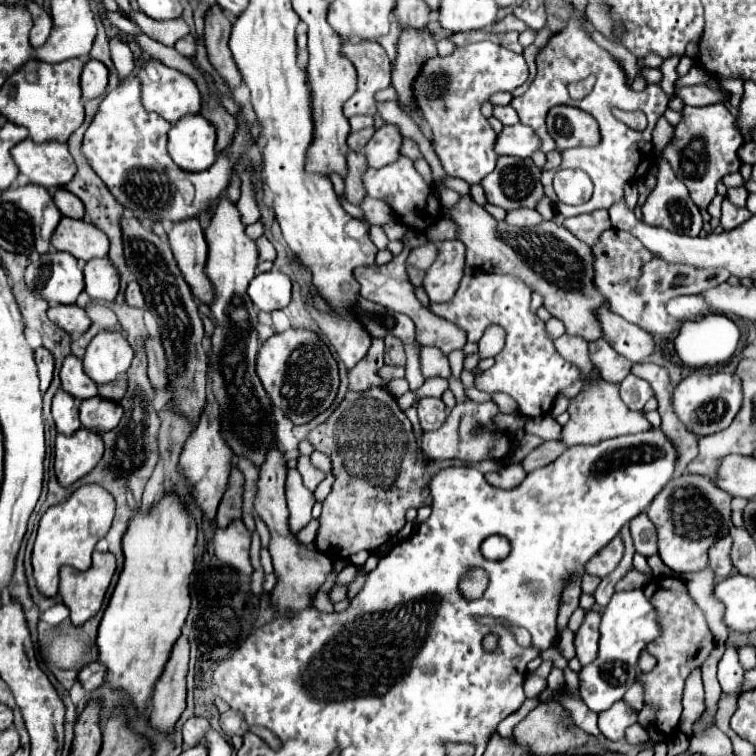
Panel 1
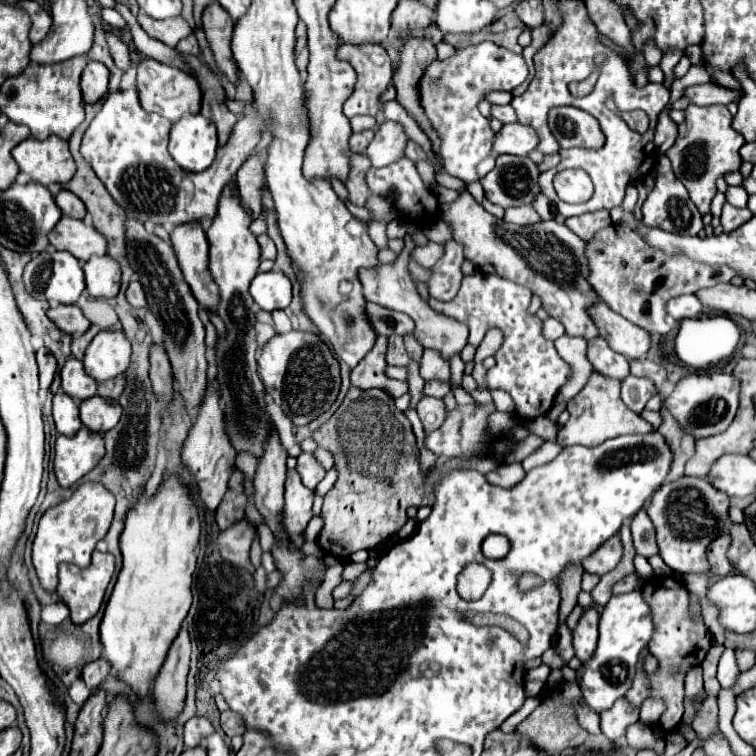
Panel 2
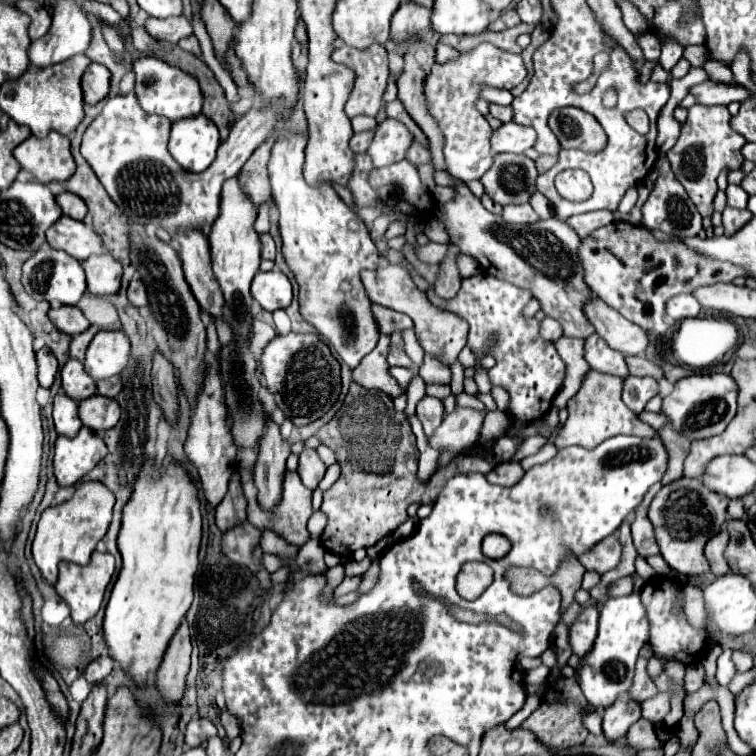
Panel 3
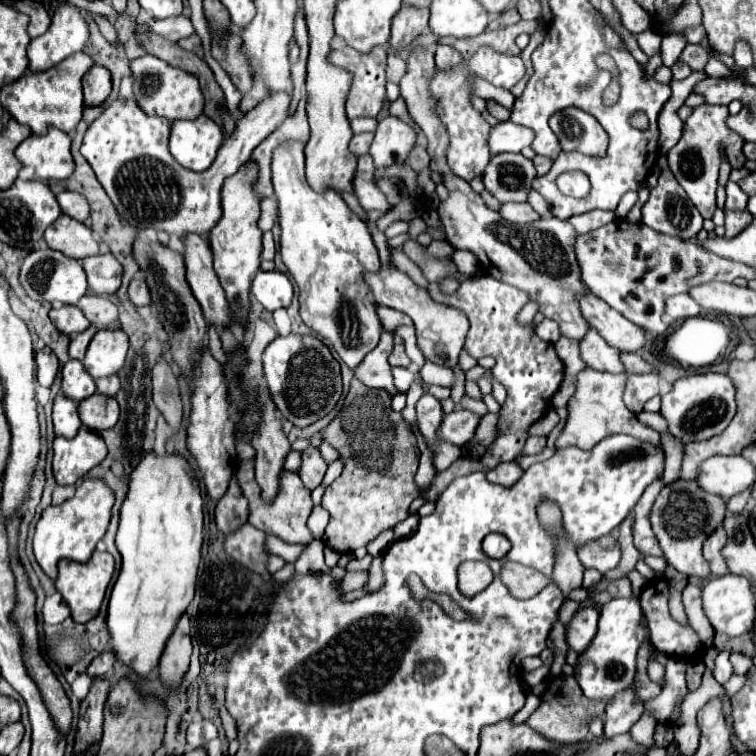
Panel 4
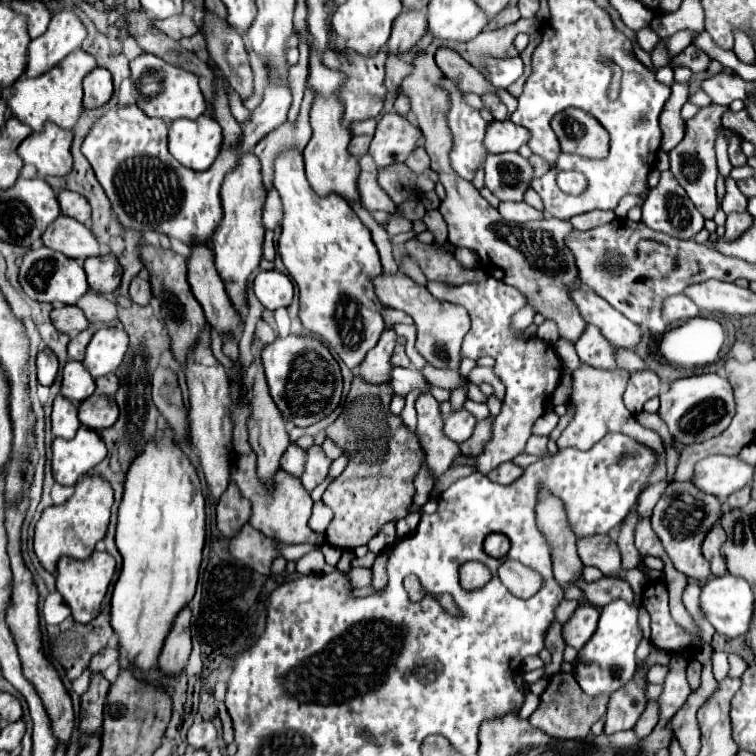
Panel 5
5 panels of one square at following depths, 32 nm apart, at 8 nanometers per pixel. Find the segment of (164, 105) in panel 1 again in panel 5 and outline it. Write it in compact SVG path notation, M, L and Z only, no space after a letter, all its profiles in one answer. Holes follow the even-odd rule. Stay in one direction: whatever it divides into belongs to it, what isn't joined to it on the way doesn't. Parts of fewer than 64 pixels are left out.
M142 52L130 62L130 80L132 80L132 94L136 98L136 106L152 118L162 120L176 120L176 118L190 118L196 120L206 112L206 100L200 92L198 78L192 72L186 72L178 66L164 62L162 58Z

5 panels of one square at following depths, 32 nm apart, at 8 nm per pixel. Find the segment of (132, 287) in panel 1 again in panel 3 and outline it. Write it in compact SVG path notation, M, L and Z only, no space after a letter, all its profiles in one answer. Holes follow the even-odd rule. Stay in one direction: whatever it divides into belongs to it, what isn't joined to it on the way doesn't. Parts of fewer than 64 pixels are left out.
M132 280L128 286L128 300L134 306L148 306L148 294L142 280Z

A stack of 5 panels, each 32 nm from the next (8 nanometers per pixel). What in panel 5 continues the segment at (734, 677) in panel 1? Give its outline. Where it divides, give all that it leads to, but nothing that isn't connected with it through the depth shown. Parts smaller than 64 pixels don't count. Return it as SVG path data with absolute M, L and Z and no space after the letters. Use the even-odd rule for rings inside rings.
M726 652L714 654L712 656L712 666L714 666L714 678L716 680L726 678L726 672L728 672L728 654Z

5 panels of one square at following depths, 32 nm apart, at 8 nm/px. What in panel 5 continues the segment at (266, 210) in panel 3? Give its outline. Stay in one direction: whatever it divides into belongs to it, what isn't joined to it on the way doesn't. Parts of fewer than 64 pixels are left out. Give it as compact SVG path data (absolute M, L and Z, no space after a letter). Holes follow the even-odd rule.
M272 186L272 190L268 192L268 198L266 198L266 206L264 206L266 230L274 230L280 220L282 220L282 200L280 200L280 194L276 192L276 188Z

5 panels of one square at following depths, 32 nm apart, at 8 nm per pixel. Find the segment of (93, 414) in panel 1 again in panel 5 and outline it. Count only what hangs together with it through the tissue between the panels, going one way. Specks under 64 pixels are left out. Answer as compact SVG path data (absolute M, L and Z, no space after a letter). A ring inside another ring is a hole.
M92 394L90 398L82 400L82 404L78 408L78 418L86 428L100 432L116 422L118 406L112 398L104 396L104 394Z

